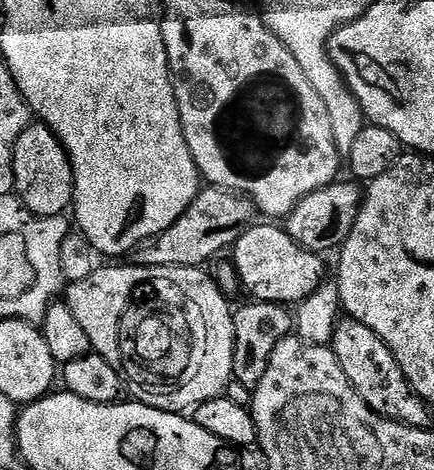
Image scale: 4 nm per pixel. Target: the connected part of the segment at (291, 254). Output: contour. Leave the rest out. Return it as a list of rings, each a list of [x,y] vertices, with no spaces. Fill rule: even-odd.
[[[263,223],[267,225],[252,224],[250,229],[246,229],[233,246],[233,264],[235,274],[239,276],[239,283],[242,292],[248,293],[248,298],[257,301],[268,301],[269,303],[277,303],[288,307],[298,306],[300,301],[309,299],[309,295],[313,295],[319,290],[320,285],[324,284],[323,277],[323,261],[324,258],[320,254],[313,251],[305,251],[305,247],[301,247],[295,240],[287,234],[286,228],[279,223]]]

